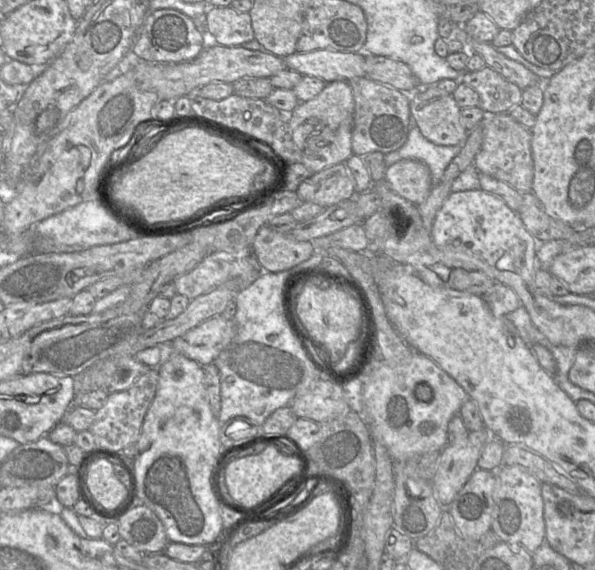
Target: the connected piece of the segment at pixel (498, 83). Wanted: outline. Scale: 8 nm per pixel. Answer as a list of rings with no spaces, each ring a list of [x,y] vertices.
[[[488,66],[474,72],[462,72],[460,81],[478,93],[478,107],[486,114],[507,113],[521,104],[523,90]]]

